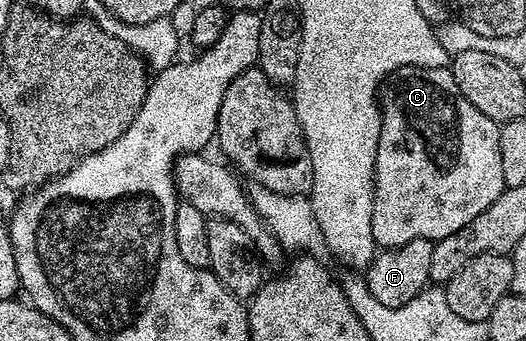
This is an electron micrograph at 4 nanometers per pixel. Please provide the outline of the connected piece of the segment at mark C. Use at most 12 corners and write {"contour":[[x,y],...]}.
{"contour":[[447,67],[381,91],[376,248],[501,197],[500,124]]}

